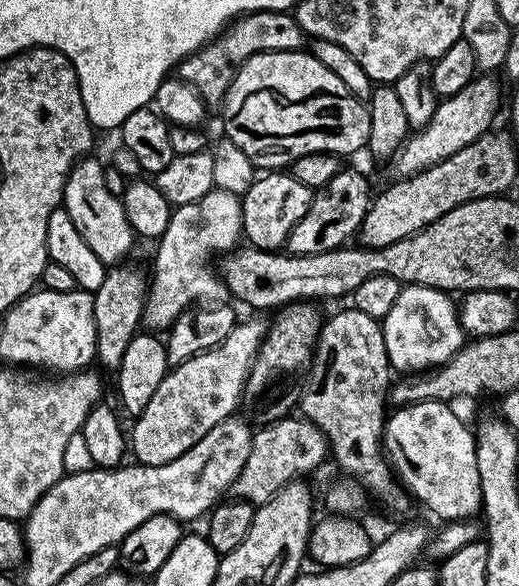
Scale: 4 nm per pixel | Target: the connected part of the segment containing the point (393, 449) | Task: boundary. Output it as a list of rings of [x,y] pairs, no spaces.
[[[429,399],[423,403],[410,403],[399,407],[387,418],[384,432],[384,450],[387,460],[401,486],[414,495],[442,521],[461,521],[477,516],[482,509],[480,493],[480,469],[476,469],[475,432],[466,428],[466,423],[453,411],[446,401]]]

